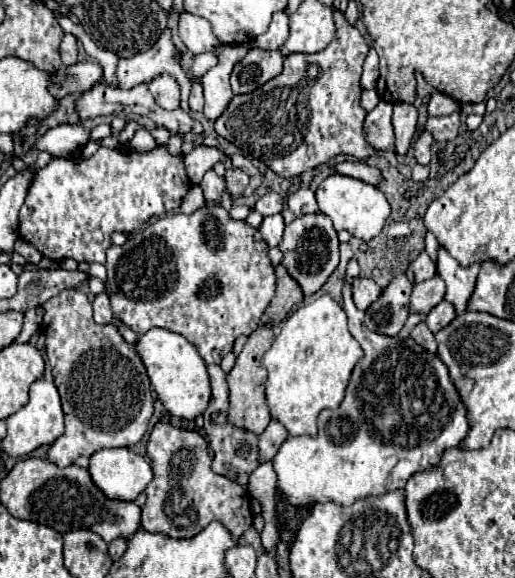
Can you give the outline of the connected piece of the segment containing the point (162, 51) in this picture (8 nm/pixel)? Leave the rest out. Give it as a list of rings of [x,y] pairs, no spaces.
[[[166,29],[160,39],[154,43],[152,49],[144,51],[144,53],[138,53],[130,59],[120,59],[118,65],[116,65],[116,85],[120,89],[132,89],[140,83],[150,83],[156,75],[160,73],[170,73],[182,93],[184,93],[184,109],[186,109],[186,95],[190,93],[190,79],[186,77],[186,73],[182,71],[182,67],[174,61],[174,43],[172,43],[172,35],[170,31]]]

